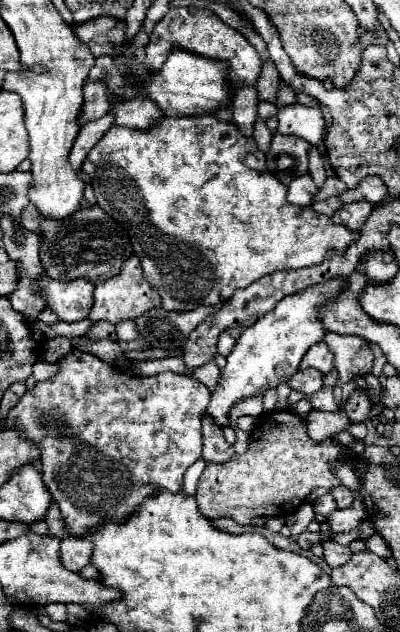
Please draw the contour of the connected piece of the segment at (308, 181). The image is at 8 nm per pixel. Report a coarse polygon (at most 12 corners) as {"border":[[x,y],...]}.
{"border":[[311,175],[289,185],[287,201],[299,207],[313,205],[317,185]]}

